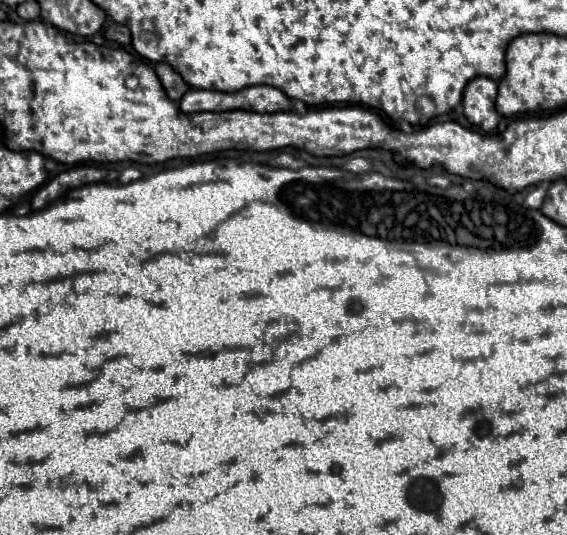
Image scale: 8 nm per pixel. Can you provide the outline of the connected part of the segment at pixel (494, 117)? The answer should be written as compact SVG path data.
M478 76L470 80L464 90L462 106L464 106L466 118L486 132L496 130L500 122L500 114L494 108L496 90L498 90L496 80L486 78L486 76Z

